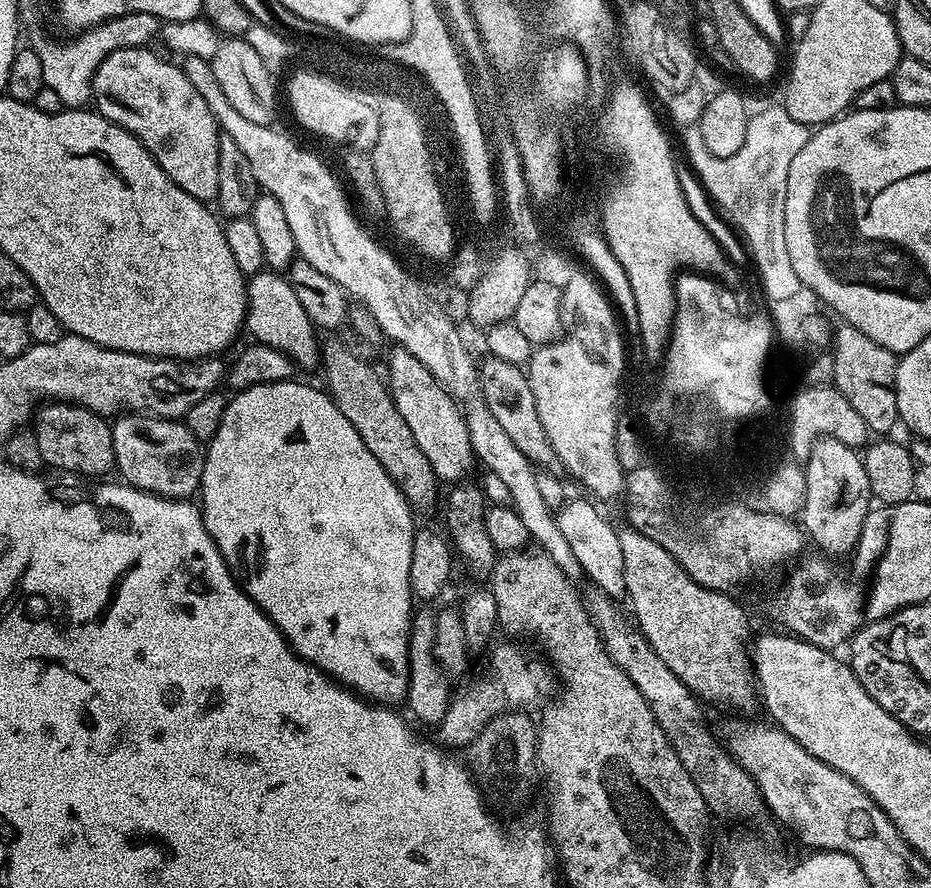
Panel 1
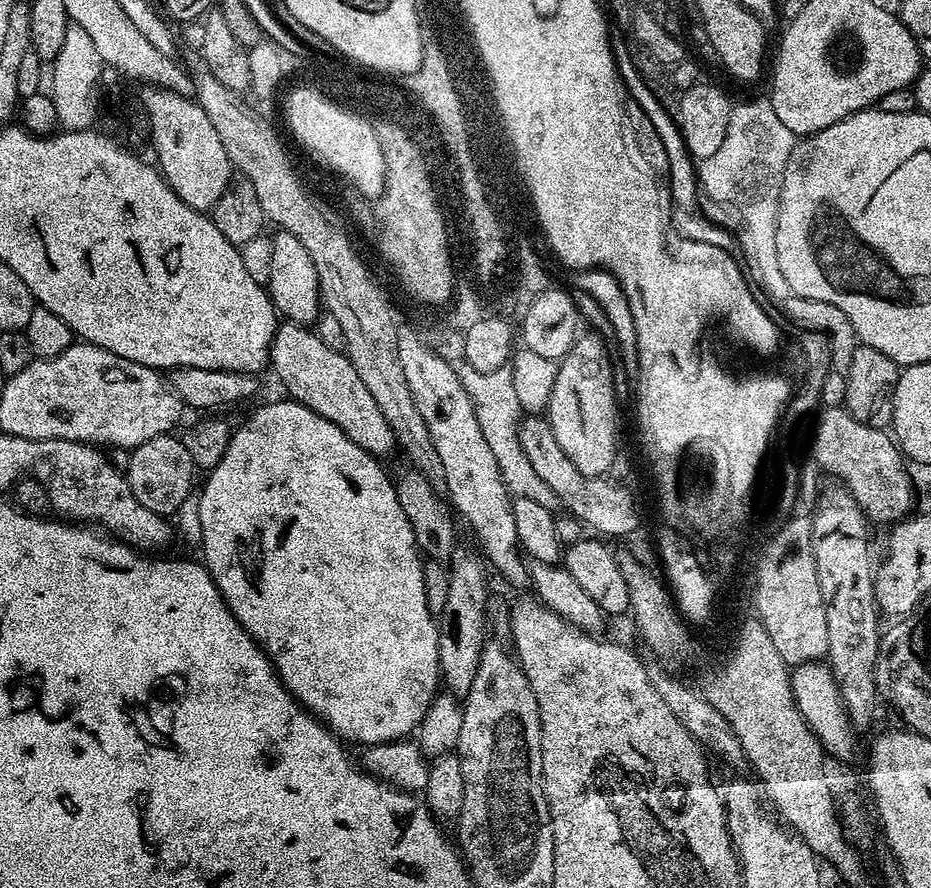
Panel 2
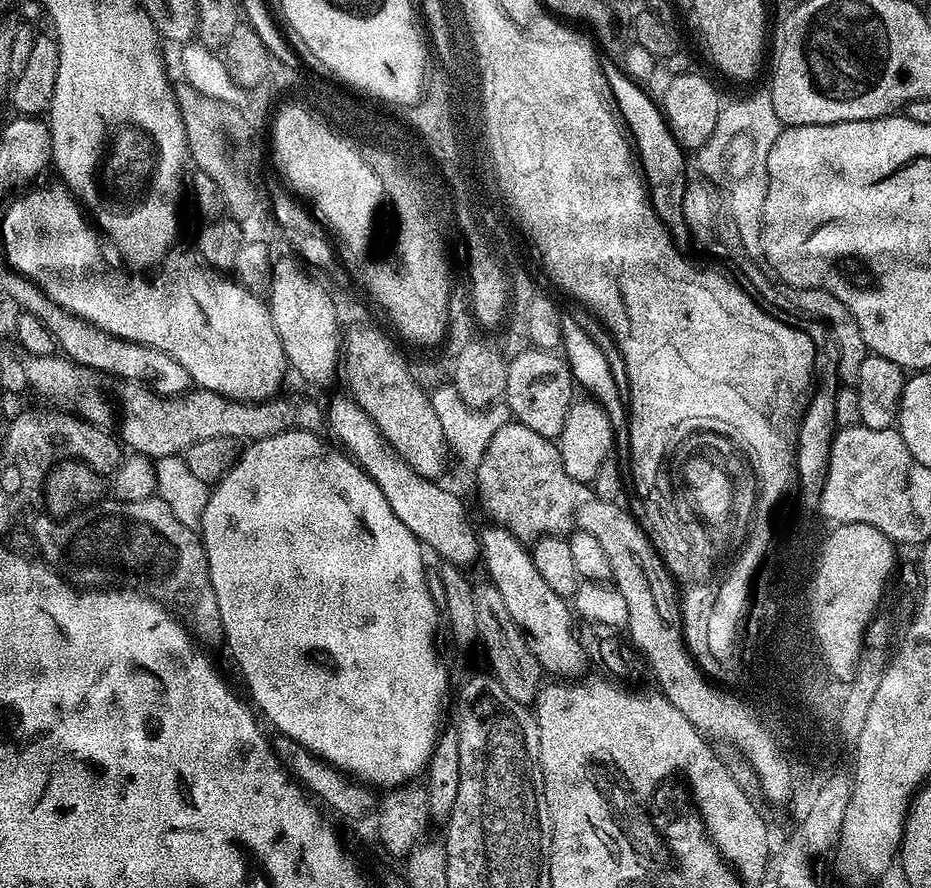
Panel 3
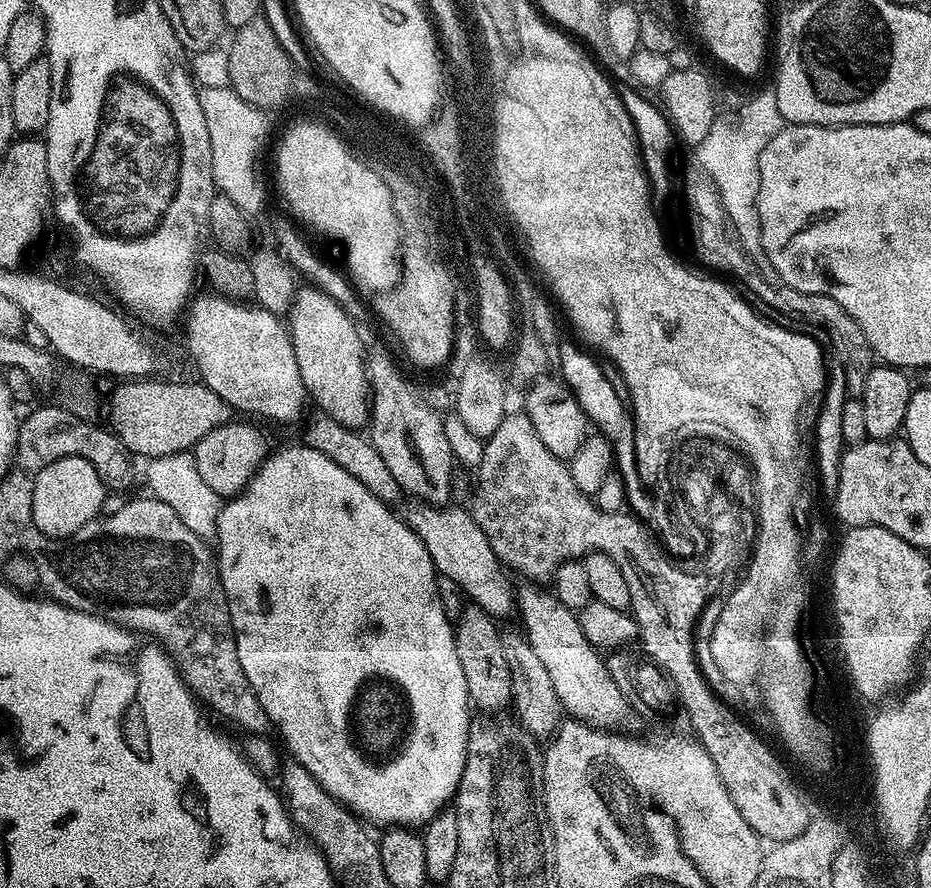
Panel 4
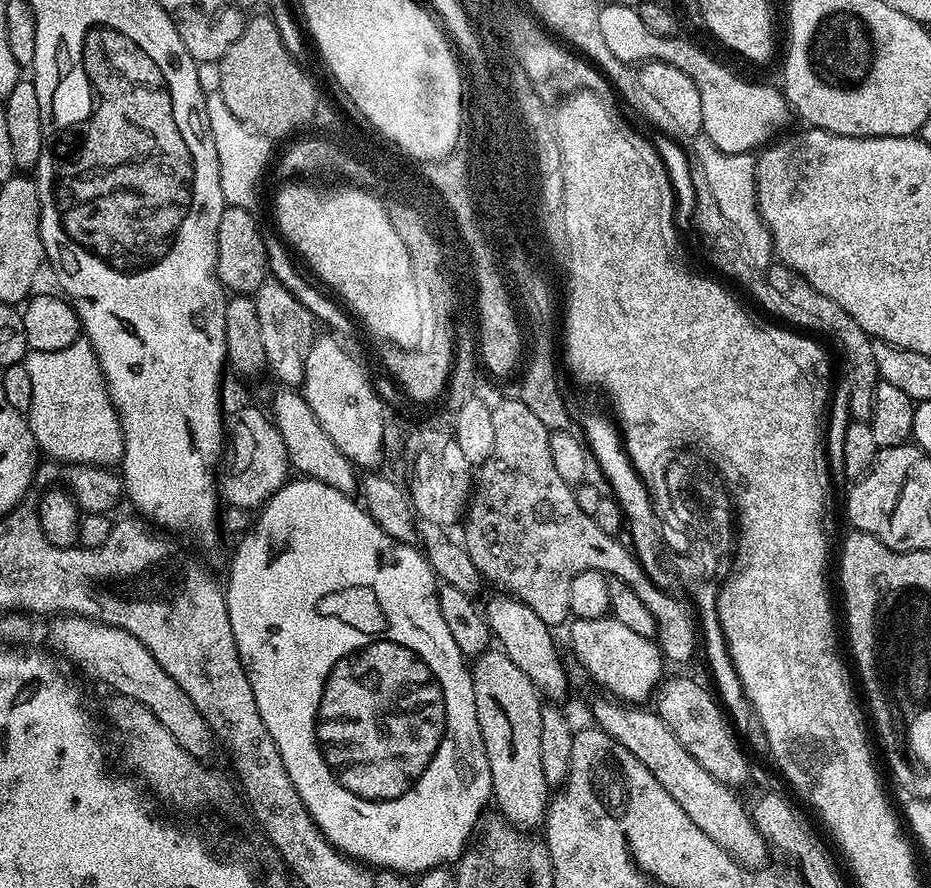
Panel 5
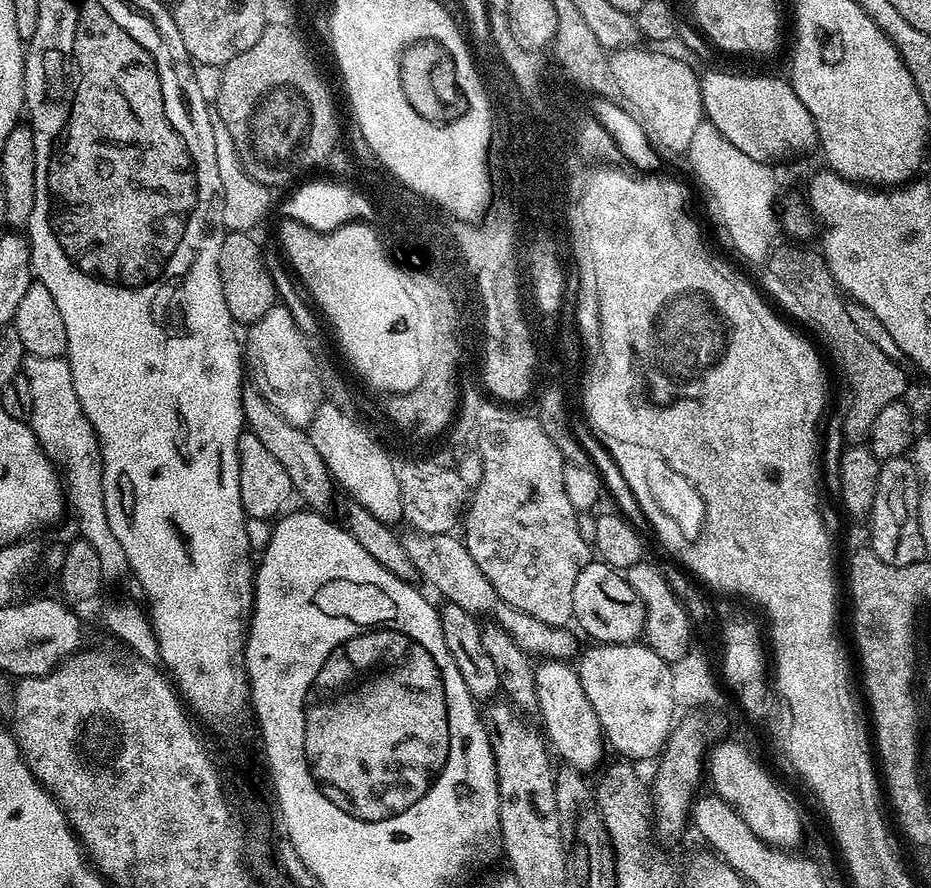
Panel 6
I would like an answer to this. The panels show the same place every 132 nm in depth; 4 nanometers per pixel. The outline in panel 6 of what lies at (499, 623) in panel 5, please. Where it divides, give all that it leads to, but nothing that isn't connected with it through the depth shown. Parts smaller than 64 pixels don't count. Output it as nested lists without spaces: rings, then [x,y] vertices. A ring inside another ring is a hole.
[[[541,659],[534,669],[538,719],[544,723],[542,732],[551,751],[557,757],[560,755],[567,767],[577,768],[585,774],[595,773],[596,763],[606,753],[606,741],[604,731],[600,729],[598,714],[594,714],[594,706],[590,706],[590,698],[586,698],[586,690],[582,690],[582,682],[575,667],[567,660]]]

